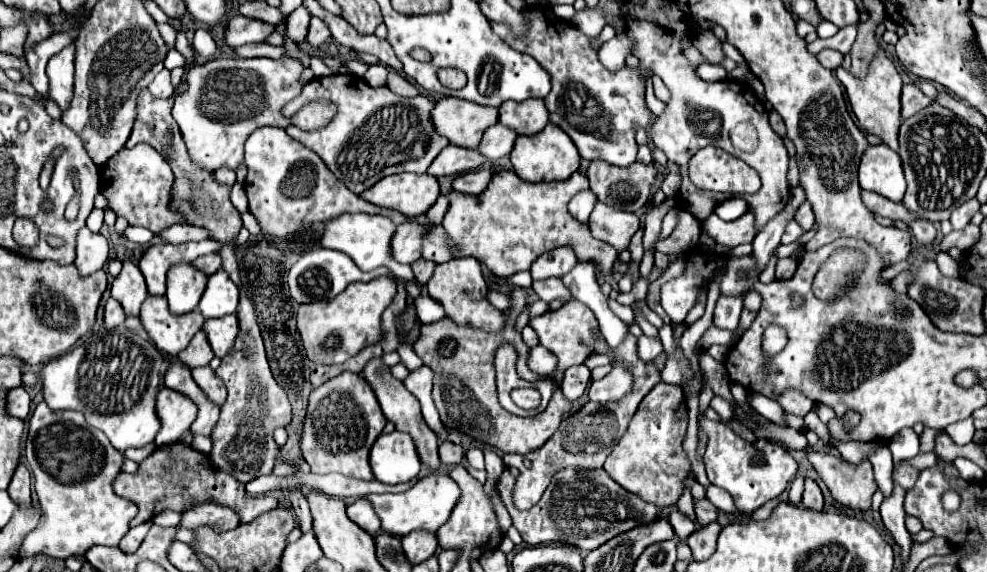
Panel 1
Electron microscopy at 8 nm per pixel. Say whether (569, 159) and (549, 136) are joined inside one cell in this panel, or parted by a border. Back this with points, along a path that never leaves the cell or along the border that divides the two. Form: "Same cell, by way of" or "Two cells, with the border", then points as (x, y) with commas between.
Same cell, by way of (569, 154)

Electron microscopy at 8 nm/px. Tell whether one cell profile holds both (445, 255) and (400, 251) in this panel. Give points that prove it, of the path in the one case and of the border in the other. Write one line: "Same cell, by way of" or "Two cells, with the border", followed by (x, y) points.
Two cells, with the border (421, 258), (423, 238), (426, 234), (427, 226), (430, 224)

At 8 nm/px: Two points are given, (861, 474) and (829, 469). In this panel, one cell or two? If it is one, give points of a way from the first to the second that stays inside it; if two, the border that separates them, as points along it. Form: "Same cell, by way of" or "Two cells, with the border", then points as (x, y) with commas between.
Same cell, by way of (845, 479)

